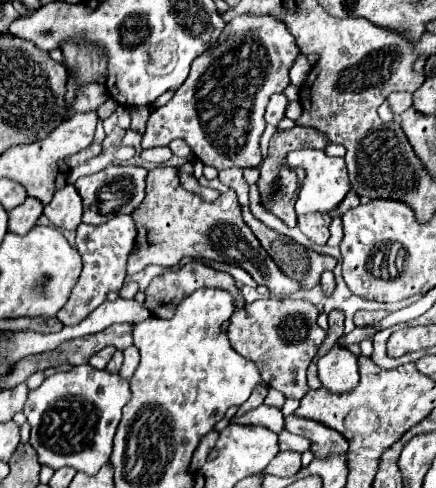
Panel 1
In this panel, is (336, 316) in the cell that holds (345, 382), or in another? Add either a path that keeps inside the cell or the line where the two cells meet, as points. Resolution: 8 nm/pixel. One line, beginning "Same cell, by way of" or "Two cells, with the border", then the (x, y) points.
Two cells, with the border (317, 357), (320, 358), (322, 356), (325, 356), (328, 352), (330, 352), (330, 350), (335, 345), (338, 344)

